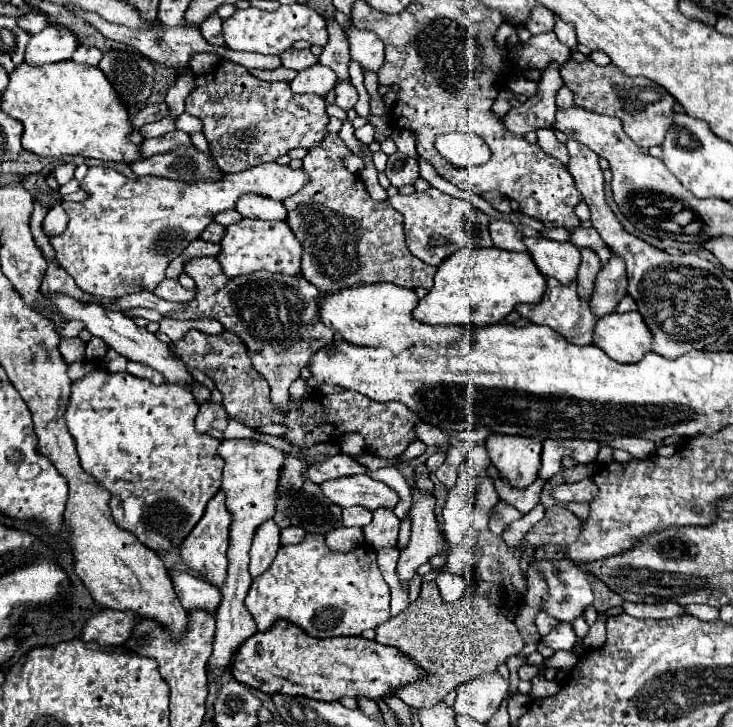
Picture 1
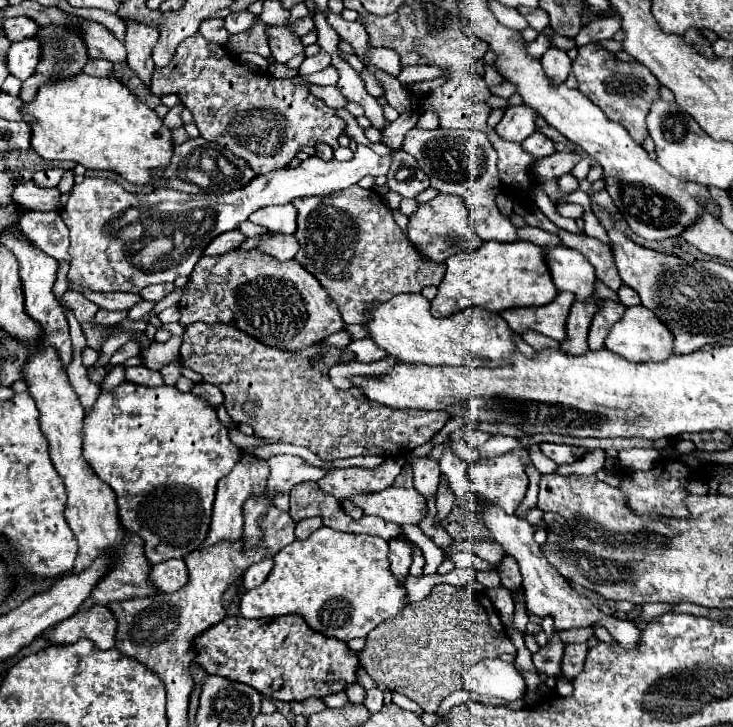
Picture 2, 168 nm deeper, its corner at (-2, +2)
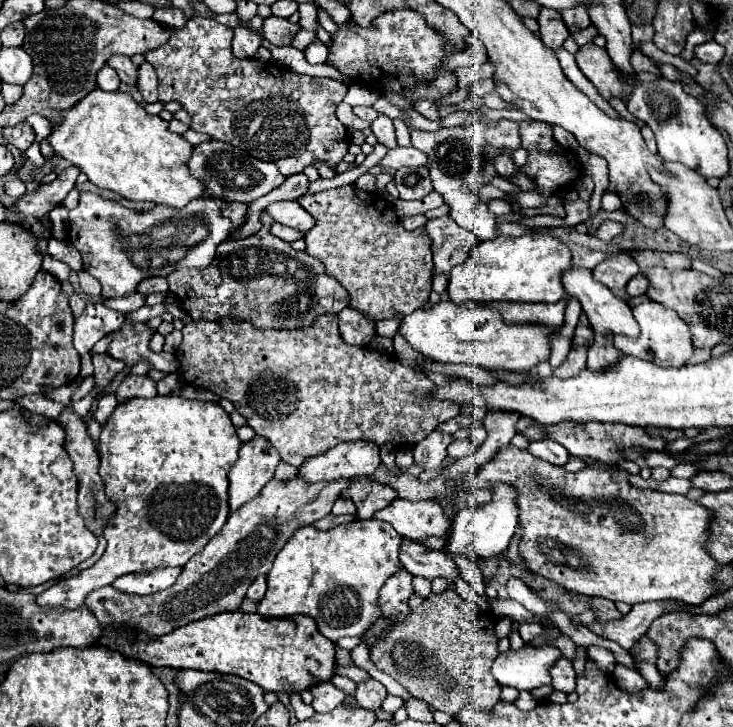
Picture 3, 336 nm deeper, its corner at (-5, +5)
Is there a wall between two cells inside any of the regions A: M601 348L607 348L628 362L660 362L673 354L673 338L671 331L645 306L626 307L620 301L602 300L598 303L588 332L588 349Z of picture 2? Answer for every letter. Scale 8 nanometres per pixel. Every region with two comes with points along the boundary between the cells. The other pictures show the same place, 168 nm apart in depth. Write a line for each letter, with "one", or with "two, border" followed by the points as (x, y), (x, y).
A: two, border (626, 307), (622, 315), (604, 337), (604, 347)

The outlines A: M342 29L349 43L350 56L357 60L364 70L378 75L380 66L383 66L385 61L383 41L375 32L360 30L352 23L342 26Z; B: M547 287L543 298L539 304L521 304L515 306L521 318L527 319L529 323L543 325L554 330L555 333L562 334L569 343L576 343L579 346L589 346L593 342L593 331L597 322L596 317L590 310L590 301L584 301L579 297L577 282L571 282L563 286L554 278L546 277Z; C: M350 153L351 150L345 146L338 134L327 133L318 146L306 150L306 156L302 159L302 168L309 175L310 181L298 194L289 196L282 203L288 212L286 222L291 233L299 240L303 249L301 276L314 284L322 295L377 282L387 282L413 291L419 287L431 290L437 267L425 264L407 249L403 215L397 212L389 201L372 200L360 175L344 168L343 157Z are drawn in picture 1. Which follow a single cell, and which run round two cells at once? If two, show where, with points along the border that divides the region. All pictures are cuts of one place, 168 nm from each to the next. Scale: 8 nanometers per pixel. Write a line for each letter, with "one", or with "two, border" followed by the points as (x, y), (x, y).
A: one
B: one
C: one

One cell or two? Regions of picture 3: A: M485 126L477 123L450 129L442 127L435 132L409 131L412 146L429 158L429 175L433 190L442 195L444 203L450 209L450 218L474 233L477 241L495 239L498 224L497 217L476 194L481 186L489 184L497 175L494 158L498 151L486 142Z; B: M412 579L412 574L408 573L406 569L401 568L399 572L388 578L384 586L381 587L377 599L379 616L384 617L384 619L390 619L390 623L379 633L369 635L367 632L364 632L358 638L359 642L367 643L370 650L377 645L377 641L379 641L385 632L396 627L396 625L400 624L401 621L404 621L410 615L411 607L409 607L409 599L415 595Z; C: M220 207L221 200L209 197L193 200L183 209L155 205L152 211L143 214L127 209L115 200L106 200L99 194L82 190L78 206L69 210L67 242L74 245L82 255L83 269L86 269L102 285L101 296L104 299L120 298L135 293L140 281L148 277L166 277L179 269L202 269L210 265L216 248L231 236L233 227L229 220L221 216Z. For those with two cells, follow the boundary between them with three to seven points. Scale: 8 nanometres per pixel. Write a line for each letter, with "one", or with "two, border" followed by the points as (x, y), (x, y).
A: one
B: one
C: one

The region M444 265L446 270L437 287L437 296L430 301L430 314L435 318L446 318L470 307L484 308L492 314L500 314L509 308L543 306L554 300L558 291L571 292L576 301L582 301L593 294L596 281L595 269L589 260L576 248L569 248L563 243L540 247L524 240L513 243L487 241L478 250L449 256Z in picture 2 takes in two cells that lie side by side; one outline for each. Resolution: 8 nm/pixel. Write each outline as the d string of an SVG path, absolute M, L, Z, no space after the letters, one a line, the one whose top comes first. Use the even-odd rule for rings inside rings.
M487 241L478 250L449 256L444 265L446 270L437 287L437 296L430 301L430 314L435 318L446 318L470 307L500 314L509 308L543 306L558 293L542 247L529 241Z
M559 243L542 247L542 255L545 256L553 284L558 291L571 292L576 301L585 300L593 294L595 269L576 248Z

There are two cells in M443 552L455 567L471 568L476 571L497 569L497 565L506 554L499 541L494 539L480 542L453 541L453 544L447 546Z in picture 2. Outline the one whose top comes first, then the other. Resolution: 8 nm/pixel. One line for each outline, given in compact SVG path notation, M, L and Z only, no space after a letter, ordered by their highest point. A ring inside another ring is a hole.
M494 539L481 540L480 542L468 542L467 540L453 541L451 546L447 546L443 550L446 557L465 551L474 552L479 558L482 558L493 566L499 565L499 562L501 562L501 559L506 554L505 549L499 544L499 541Z
M469 551L451 554L451 556L448 557L448 560L451 560L451 562L455 564L455 567L460 569L471 568L476 571L497 569L497 566L485 562L485 560L479 558L477 554Z

